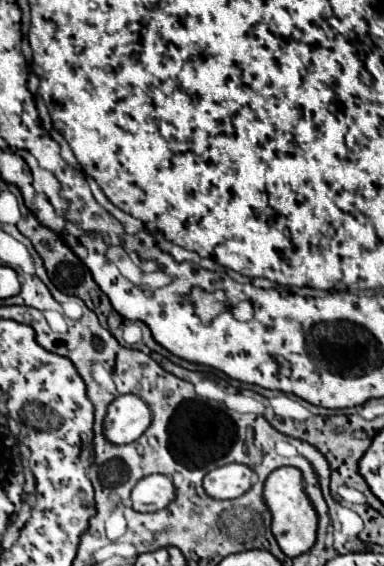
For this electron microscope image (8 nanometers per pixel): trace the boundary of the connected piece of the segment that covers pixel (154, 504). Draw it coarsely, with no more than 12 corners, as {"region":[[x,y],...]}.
{"region":[[163,474],[141,478],[131,490],[131,508],[155,512],[175,498]]}

